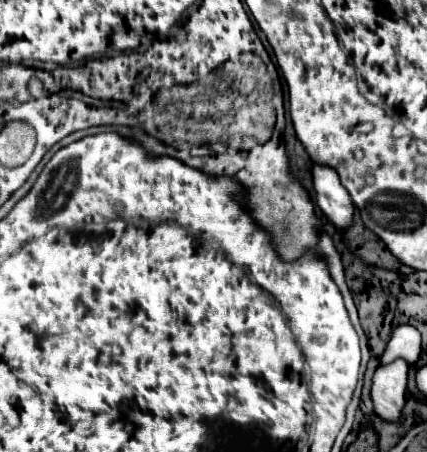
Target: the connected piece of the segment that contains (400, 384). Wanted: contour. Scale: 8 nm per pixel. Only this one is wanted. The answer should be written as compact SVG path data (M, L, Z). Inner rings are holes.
M401 359L383 365L373 375L371 399L375 415L387 423L395 423L401 417L405 407L405 389L407 389L407 371L409 365Z

